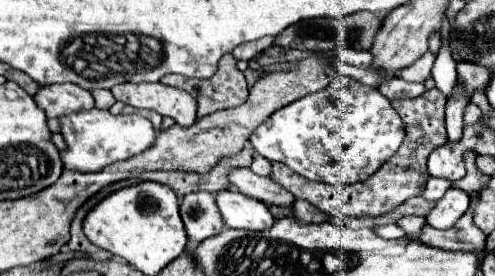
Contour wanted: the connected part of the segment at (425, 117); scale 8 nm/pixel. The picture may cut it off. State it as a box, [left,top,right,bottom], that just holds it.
[271,88,447,218]

